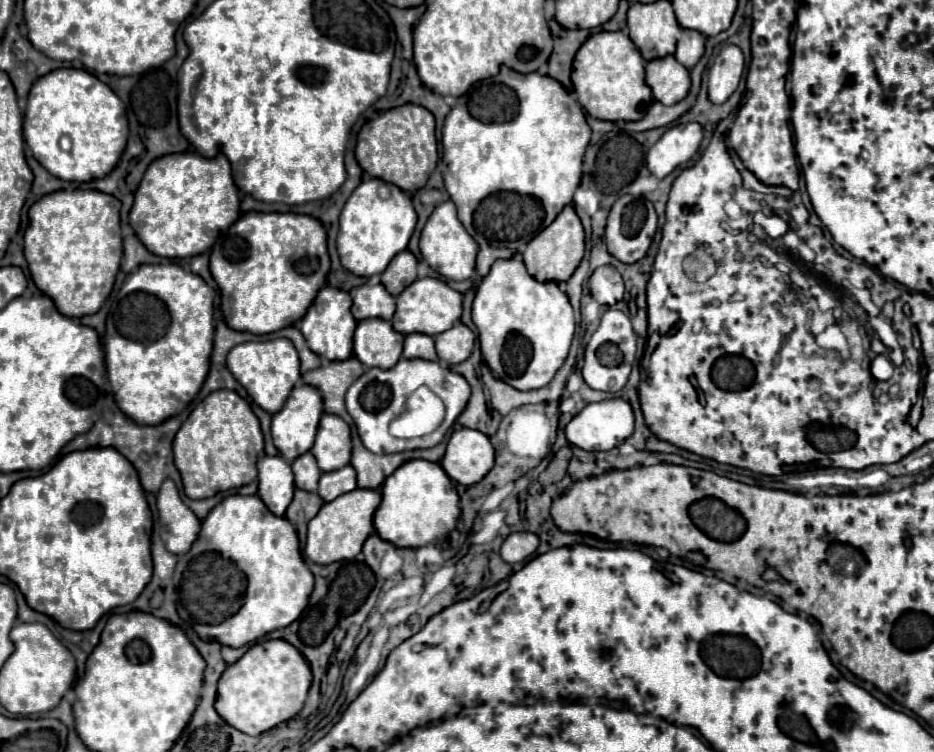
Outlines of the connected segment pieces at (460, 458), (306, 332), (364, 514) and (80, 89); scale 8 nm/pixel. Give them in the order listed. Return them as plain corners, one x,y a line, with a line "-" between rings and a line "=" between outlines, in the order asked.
457,429
441,459
445,473
459,485
475,485
493,467
493,445
487,435
475,429
=
325,285
321,293
315,297
313,305
305,313
305,317
299,321
299,329
313,353
327,357
329,361
343,361
351,357
353,351
353,329
357,327
357,321
351,315
351,295
347,291
335,289
331,285
=
359,487
355,491
343,493
335,501
325,503
321,511
309,521
305,555
319,565
353,559
361,551
365,539
373,533
373,513
379,507
379,503
381,503
379,491
359,489
=
55,69
35,81
23,112
25,146
35,159
63,181
105,177
119,161
127,143
123,101
85,69

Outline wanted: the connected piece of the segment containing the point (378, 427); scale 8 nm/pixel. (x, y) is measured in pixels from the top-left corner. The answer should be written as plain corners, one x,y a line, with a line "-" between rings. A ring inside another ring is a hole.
401,359
391,369
379,369
379,367
367,369
347,389
345,405
347,405
347,411
357,425
357,431
359,431
363,445
377,455
385,455
385,453
401,453
407,449
427,449
427,447
435,447
437,443
441,443
441,439
445,437
445,433
449,431
449,427
457,419
457,415
465,409
469,397
471,397
471,387
463,375
453,373
447,367
441,367
437,361
-
421,385
427,385
435,395
439,395
443,399
445,409
447,409
445,421
441,423
441,427
437,431
433,431
431,435
425,435
425,437
417,437
417,439
395,439
395,437
391,437
389,435
389,423
401,415
401,409
405,407
409,393
413,393

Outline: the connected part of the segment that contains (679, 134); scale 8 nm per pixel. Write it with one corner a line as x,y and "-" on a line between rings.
679,123
667,129
647,153
649,171
663,179
681,163
687,163
699,149
703,131
699,123

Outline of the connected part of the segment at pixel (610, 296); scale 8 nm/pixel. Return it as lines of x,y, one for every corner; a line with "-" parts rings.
613,265
597,267
589,279
589,289
595,301
609,307
623,299
623,279

